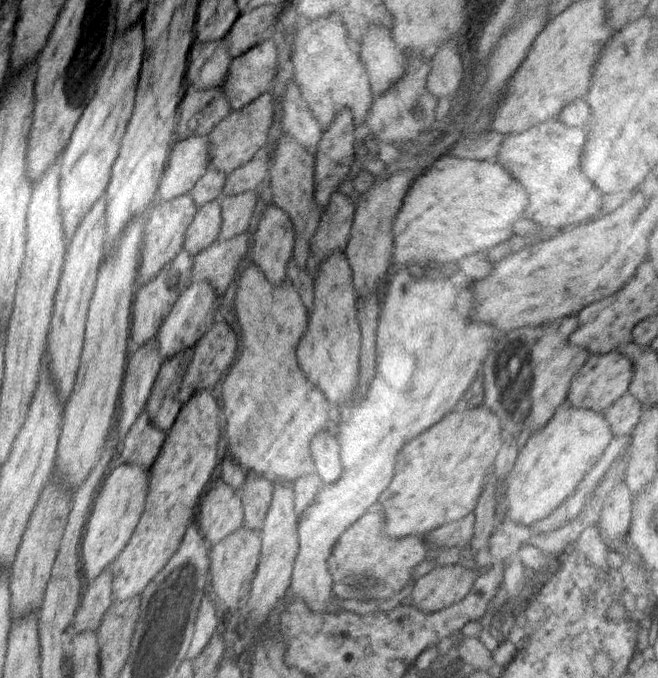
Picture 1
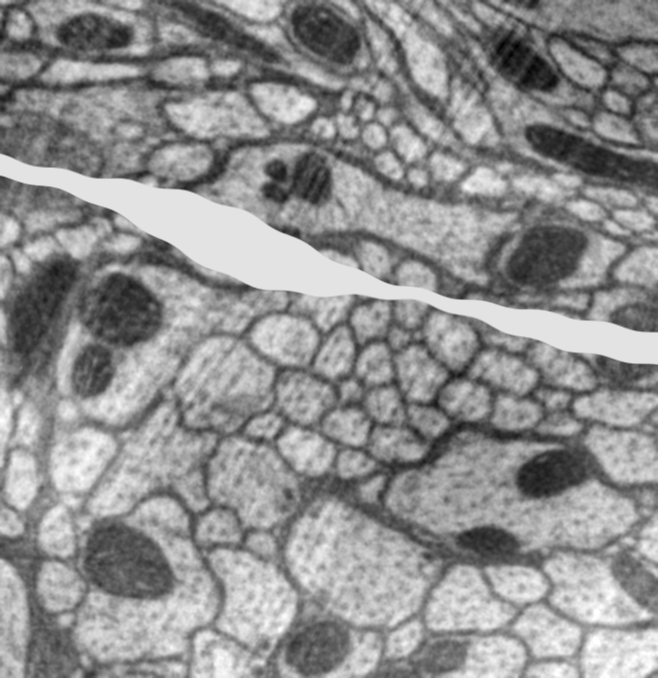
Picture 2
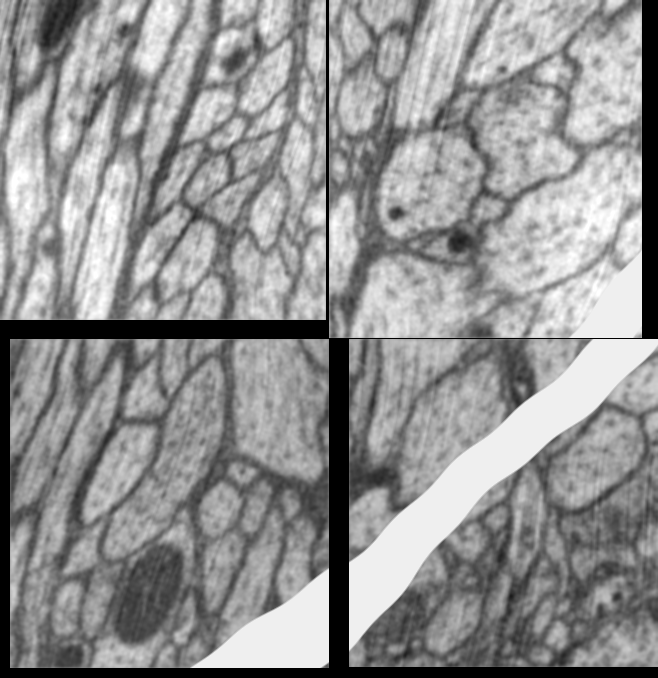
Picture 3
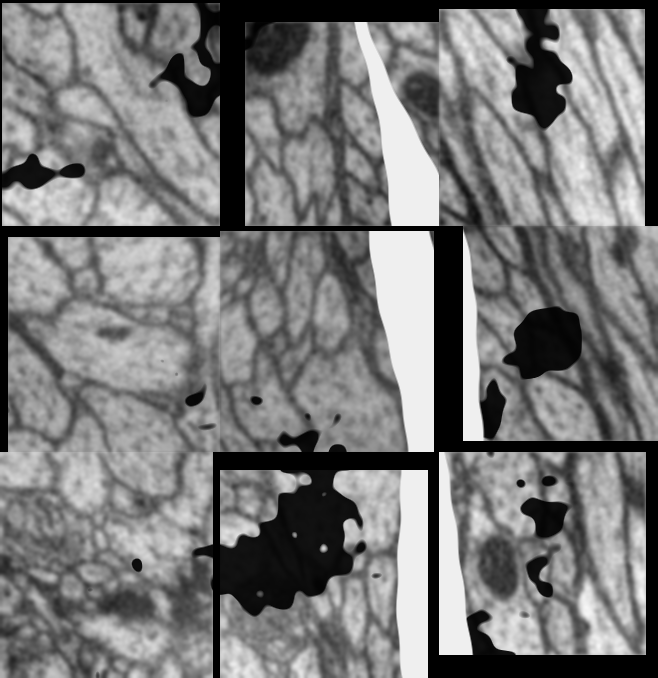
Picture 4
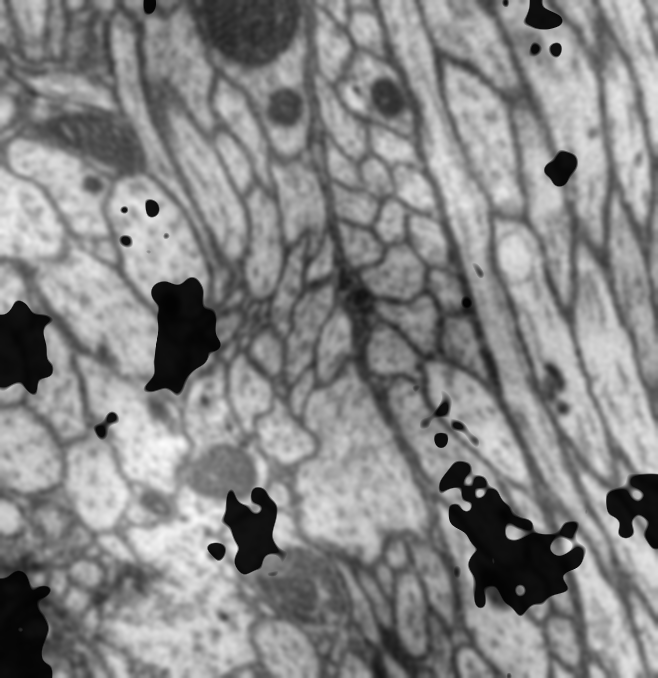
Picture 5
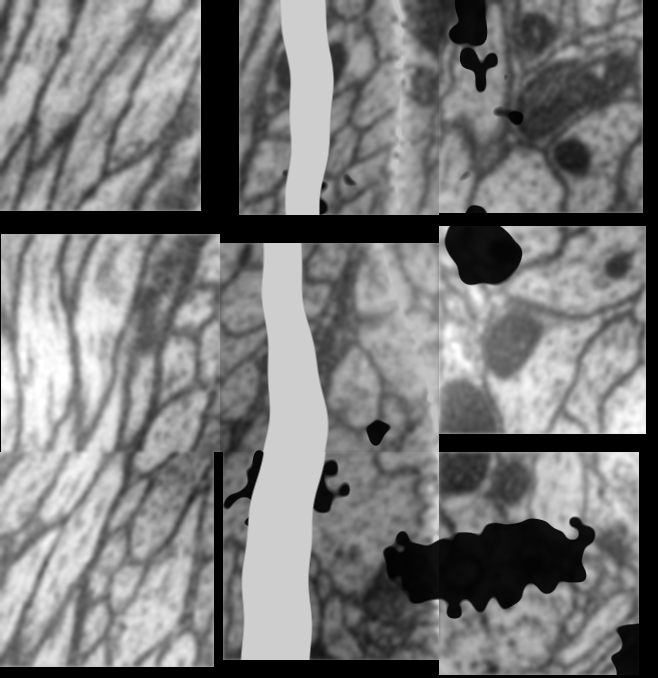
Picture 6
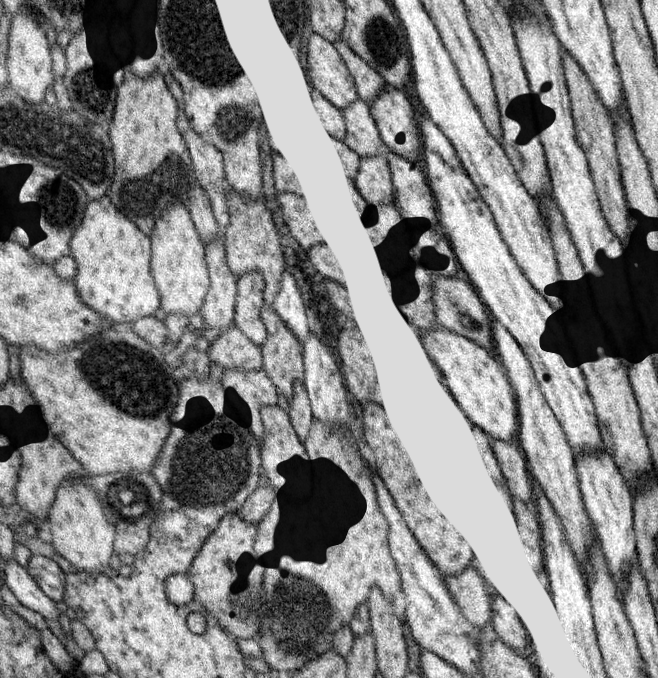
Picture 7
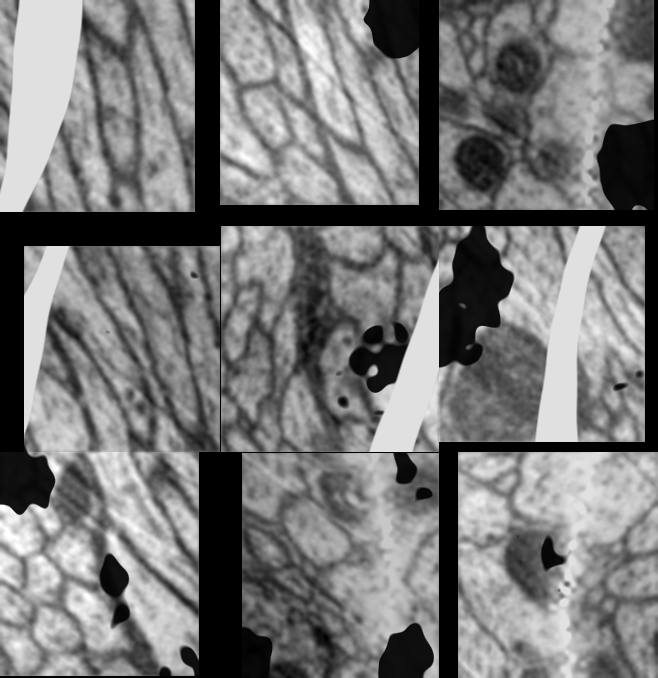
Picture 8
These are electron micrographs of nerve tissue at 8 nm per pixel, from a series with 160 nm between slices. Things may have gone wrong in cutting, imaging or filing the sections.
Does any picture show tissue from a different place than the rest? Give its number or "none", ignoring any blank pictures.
2

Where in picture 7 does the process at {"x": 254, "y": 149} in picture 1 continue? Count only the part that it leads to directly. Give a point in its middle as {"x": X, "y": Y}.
{"x": 329, "y": 76}

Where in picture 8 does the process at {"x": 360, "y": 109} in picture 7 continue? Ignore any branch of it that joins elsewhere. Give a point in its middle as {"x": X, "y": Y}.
{"x": 43, "y": 587}

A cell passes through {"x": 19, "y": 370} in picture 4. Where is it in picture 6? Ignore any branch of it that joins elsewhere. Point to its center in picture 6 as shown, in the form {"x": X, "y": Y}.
{"x": 612, "y": 354}

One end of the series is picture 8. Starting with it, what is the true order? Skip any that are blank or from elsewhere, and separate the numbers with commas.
8, 7, 6, 5, 4, 3, 1

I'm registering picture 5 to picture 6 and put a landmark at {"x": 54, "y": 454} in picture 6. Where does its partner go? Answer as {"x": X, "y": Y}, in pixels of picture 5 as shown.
{"x": 604, "y": 450}

